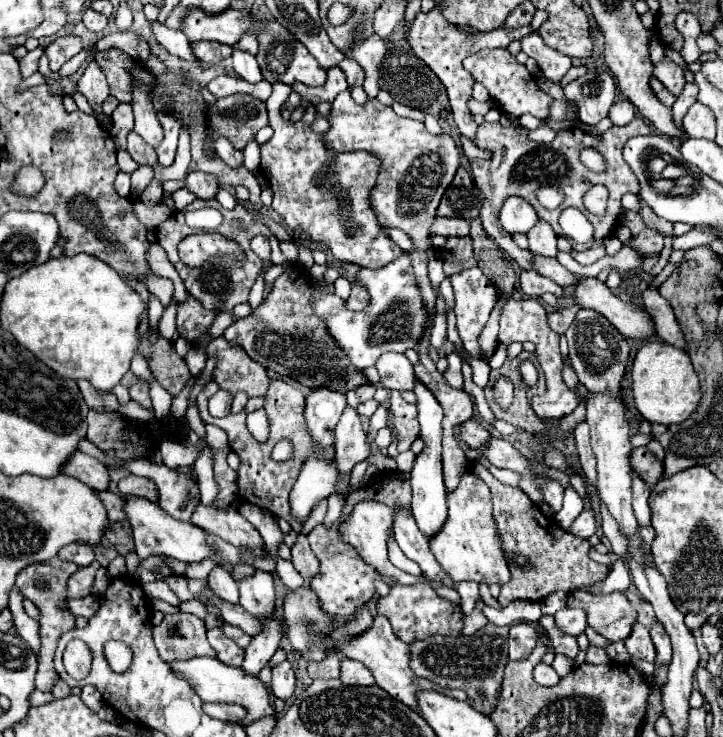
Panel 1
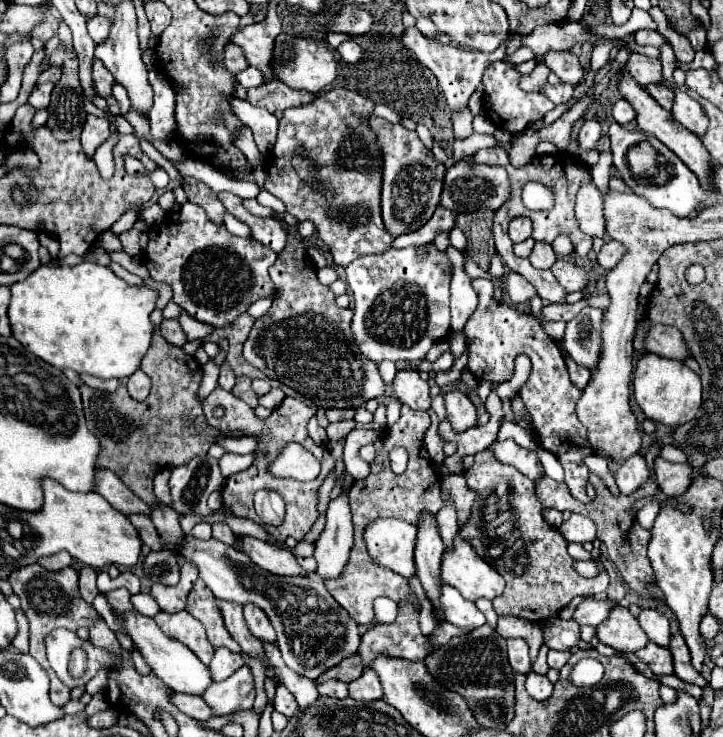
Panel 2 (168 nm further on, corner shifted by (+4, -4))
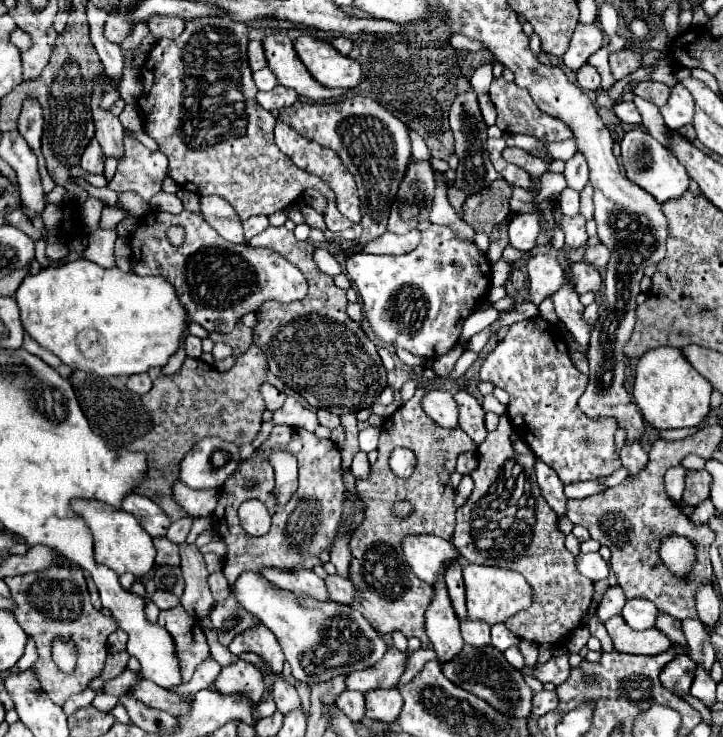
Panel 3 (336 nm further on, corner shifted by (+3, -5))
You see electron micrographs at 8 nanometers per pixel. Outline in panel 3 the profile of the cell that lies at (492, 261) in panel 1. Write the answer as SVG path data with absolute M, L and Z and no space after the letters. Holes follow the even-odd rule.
M497 179L497 183L489 185L487 189L469 195L465 201L463 219L475 231L491 233L493 225L497 225L511 213L511 209L509 209L511 191L513 191L511 183L507 183L505 179Z

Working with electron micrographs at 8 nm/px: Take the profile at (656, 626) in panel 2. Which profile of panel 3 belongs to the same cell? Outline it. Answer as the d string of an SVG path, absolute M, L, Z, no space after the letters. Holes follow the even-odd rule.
M629 599L621 611L623 619L627 621L627 625L631 629L637 629L637 631L645 631L645 629L651 629L655 627L655 617L657 617L657 607L647 601L647 599Z

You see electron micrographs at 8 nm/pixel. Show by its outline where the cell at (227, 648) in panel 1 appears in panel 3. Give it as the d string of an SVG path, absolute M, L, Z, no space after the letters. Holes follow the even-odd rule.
M237 661L231 667L223 667L215 683L223 695L247 695L249 705L253 709L253 719L259 721L255 709L265 693L265 683L263 683L263 675L253 665L245 661Z

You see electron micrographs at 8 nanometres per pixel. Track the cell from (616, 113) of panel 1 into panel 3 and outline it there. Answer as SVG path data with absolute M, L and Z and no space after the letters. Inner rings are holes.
M619 101L615 107L613 107L617 119L621 123L627 123L627 125L641 125L641 113L637 111L635 103L633 101Z

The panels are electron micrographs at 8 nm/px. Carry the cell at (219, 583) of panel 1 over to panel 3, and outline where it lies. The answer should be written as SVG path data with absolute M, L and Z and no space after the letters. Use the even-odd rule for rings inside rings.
M277 675L277 681L273 685L273 699L277 703L279 713L283 713L283 715L287 715L287 713L291 713L295 709L303 711L303 705L301 705L297 689L293 685L289 685L287 681L283 681L279 675Z

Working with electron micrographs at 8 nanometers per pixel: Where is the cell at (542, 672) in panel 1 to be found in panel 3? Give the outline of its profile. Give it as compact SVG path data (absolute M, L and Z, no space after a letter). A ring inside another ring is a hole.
M543 689L543 691L535 693L535 697L533 697L533 711L531 711L531 713L533 713L535 717L541 717L541 715L553 711L557 705L559 705L557 693Z

